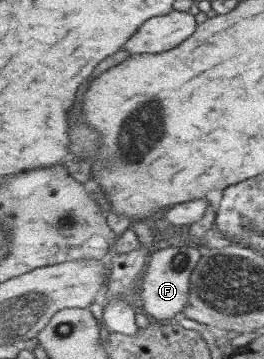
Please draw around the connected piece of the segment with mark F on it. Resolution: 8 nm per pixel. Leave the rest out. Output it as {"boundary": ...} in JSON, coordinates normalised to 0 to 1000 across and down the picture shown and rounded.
{"boundary":[[[693,685],[617,691],[564,713],[564,738],[549,769],[538,772],[538,813],[530,827],[542,836],[545,866],[606,894],[644,894],[667,889],[674,877],[693,877],[701,855],[716,847],[720,797],[727,760],[750,741],[765,696],[754,688]]]}

